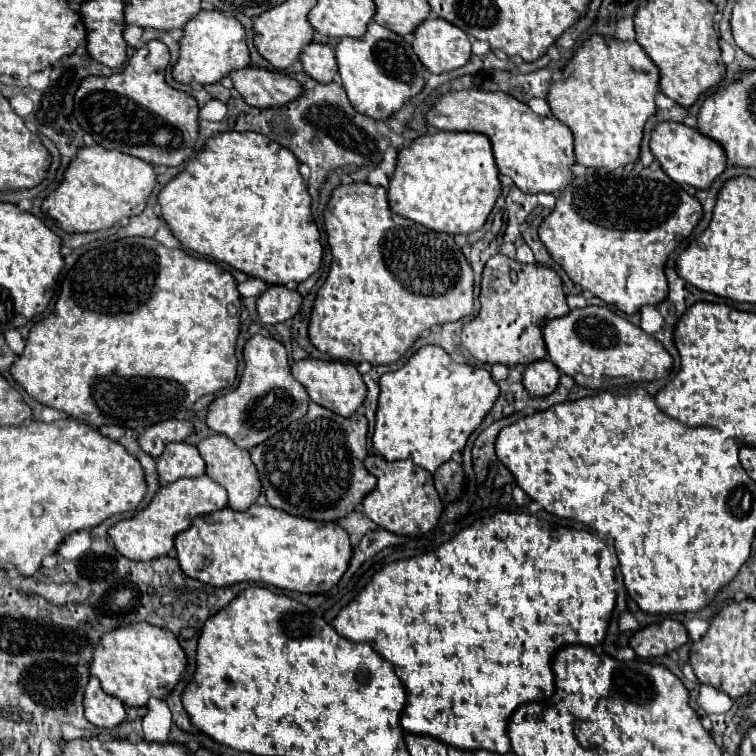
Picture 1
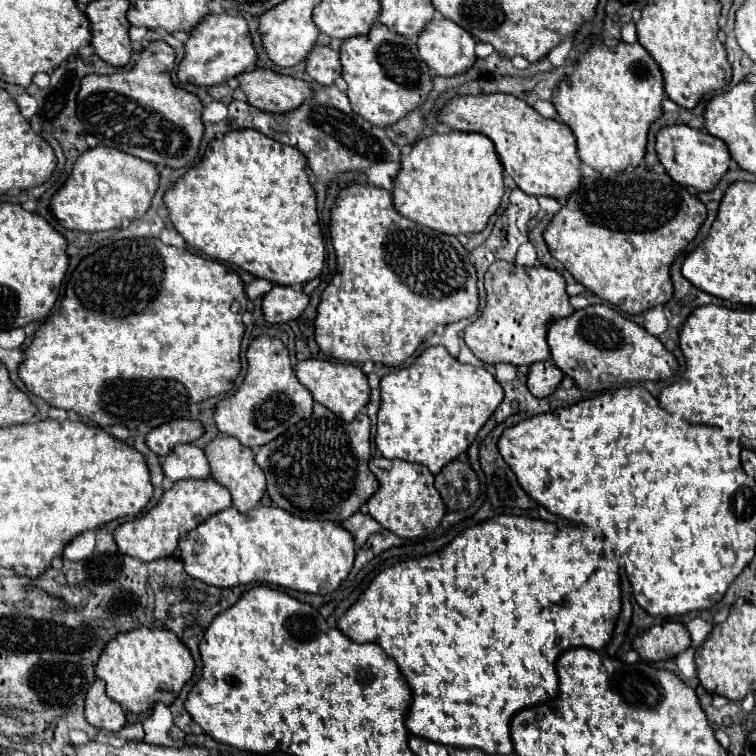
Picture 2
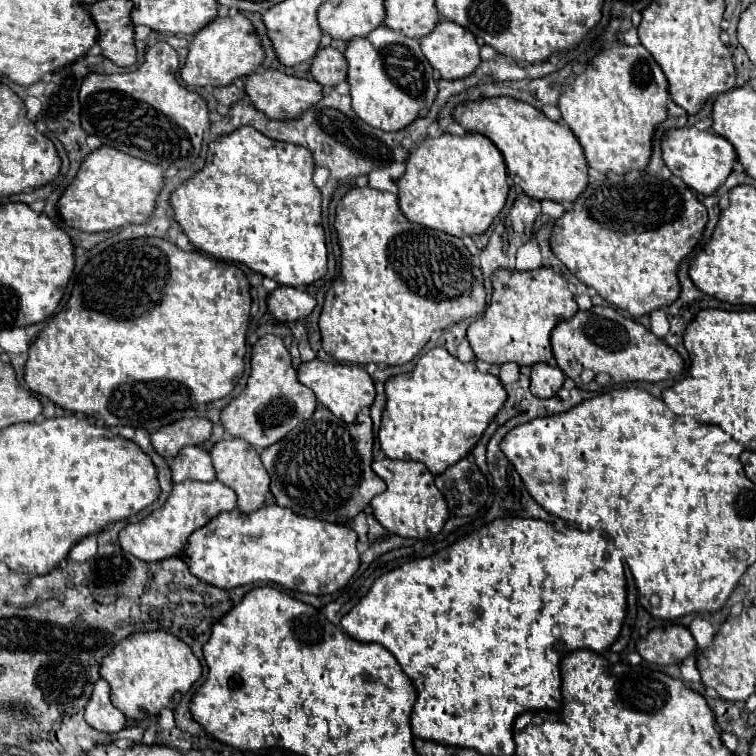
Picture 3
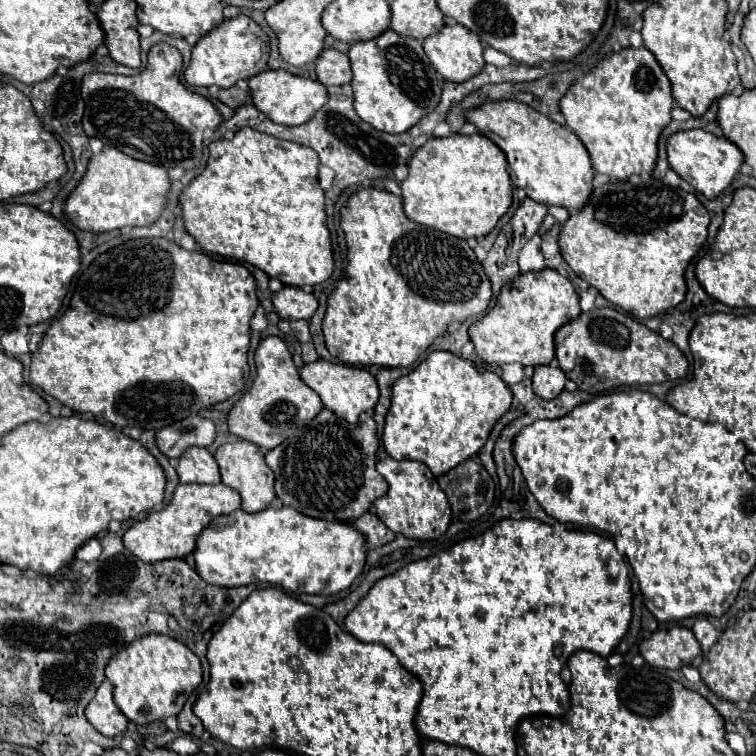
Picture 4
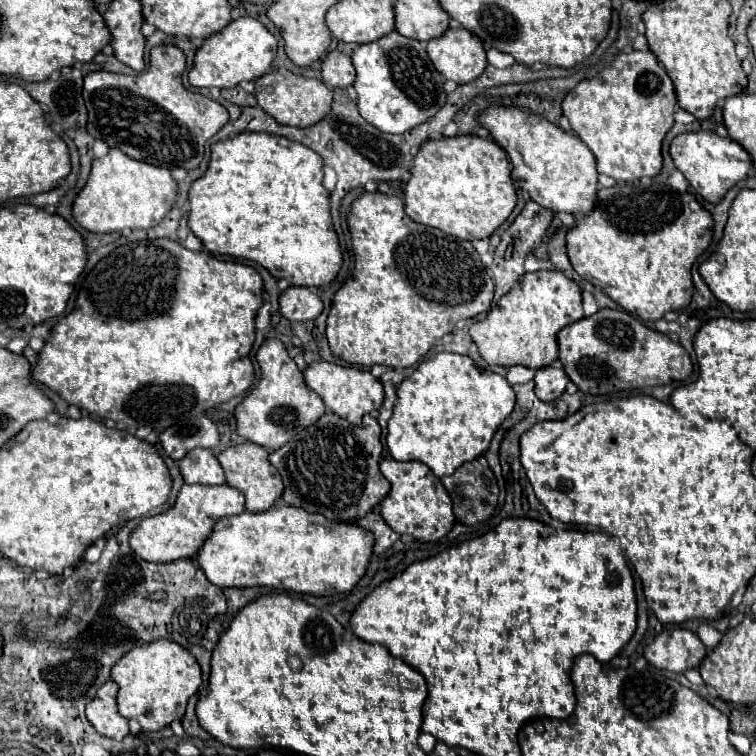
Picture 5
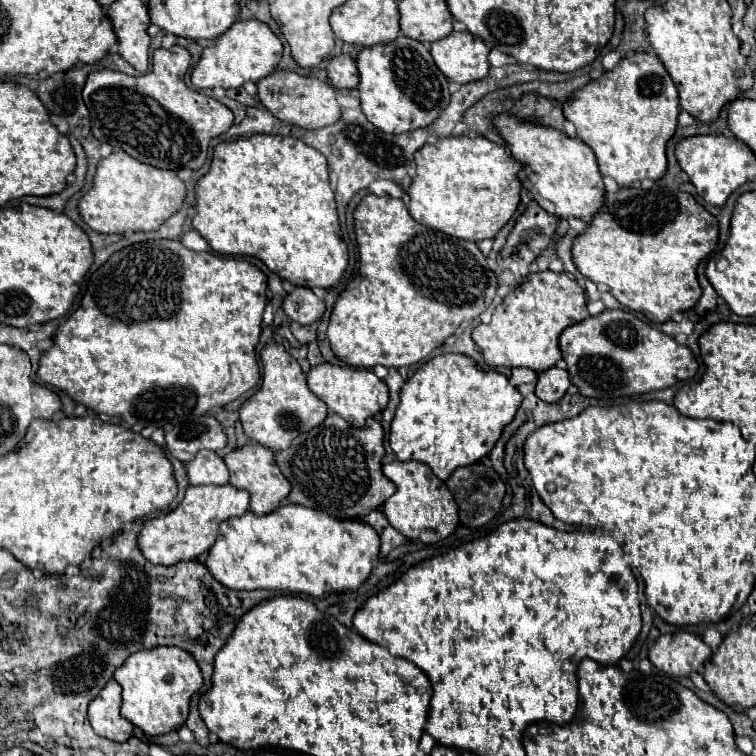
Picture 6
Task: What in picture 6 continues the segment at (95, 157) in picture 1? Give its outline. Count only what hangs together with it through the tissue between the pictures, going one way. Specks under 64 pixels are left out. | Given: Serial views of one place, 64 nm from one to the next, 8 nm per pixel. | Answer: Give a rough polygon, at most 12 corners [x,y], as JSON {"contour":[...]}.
{"contour":[[126,152],[98,164],[80,200],[102,234],[152,232],[186,186]]}

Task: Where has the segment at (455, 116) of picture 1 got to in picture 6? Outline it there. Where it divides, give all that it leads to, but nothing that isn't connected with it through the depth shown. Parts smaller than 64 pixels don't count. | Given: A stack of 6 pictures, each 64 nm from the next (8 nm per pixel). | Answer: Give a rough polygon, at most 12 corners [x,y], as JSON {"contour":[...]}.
{"contour":[[494,124],[524,164],[522,186],[546,212],[586,222],[606,196],[580,138]]}

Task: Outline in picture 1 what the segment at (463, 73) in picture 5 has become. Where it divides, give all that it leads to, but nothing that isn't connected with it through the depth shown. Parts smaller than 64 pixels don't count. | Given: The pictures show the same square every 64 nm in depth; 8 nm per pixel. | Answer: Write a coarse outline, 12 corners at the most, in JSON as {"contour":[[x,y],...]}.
{"contour":[[440,18],[414,32],[420,62],[442,74],[468,64],[468,36]]}

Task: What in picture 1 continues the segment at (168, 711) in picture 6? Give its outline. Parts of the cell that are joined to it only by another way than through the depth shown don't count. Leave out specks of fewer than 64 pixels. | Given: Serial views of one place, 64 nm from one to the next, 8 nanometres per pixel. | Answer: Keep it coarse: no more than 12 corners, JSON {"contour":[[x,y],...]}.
{"contour":[[138,622],[102,636],[90,674],[124,706],[166,700],[186,652]]}

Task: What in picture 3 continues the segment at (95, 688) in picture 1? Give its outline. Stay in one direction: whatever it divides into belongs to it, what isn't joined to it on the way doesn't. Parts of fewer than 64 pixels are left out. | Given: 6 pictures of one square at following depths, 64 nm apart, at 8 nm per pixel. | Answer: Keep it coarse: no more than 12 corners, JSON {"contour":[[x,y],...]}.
{"contour":[[98,680],[86,706],[86,722],[116,734],[126,716],[112,704],[106,680]]}

